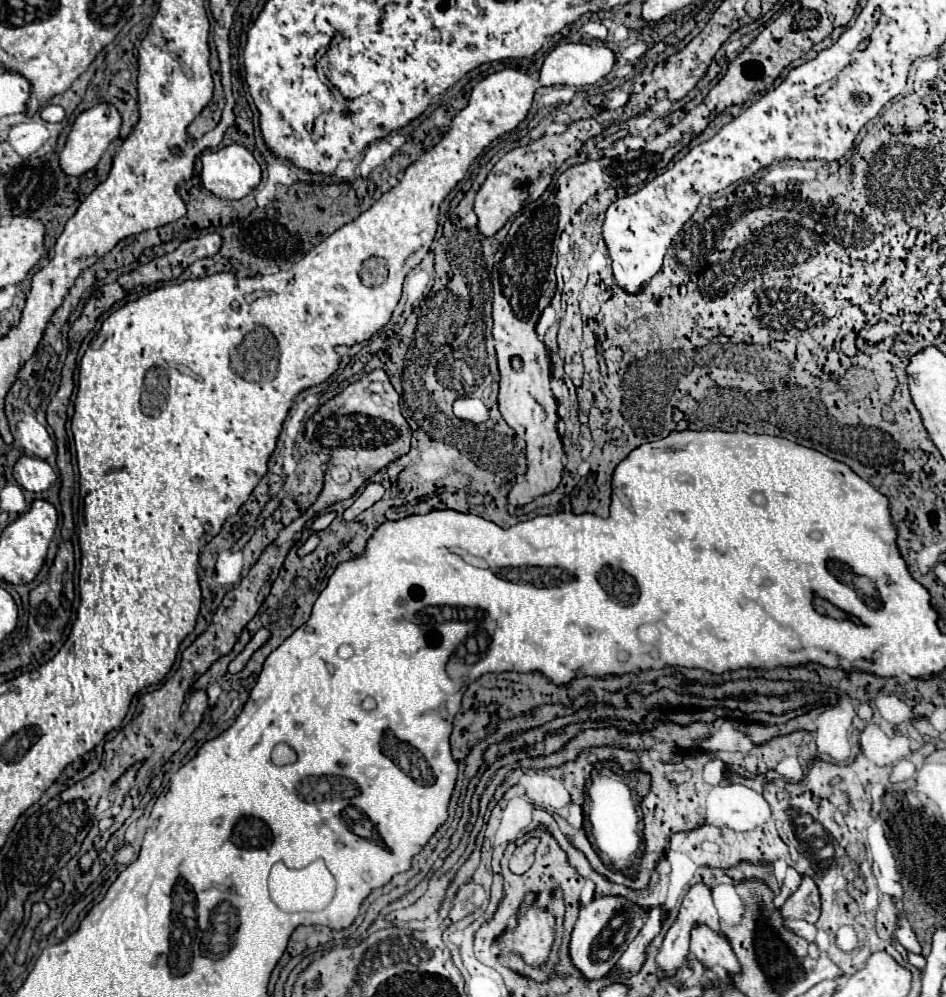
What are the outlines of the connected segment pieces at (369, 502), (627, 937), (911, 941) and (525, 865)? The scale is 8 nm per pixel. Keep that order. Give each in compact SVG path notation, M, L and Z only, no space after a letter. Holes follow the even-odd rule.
M367 484L367 488L365 488L365 490L361 492L361 496L353 502L353 506L345 510L343 518L345 518L347 522L355 520L363 510L367 510L367 508L371 508L375 502L379 502L379 500L383 498L383 494L385 494L385 488L383 488L381 484Z
M603 896L595 898L589 906L581 908L575 928L571 932L569 942L569 958L571 964L581 972L585 980L599 980L603 978L627 950L629 942L639 934L647 912L641 910L637 904L621 898L621 896Z
M901 920L901 922L899 922L899 928L897 928L895 938L897 938L897 942L899 942L899 944L901 944L901 946L903 946L907 952L921 954L921 944L917 942L915 932L911 930L911 926L909 926L905 920Z
M519 846L517 850L513 852L513 856L511 856L511 862L509 862L509 868L515 872L515 874L523 874L525 870L529 870L529 866L533 864L533 850L531 850L531 854L523 848L523 846ZM515 852L517 852L517 856L515 856Z

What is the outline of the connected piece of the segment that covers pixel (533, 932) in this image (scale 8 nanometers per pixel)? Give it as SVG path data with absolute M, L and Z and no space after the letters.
M531 904L525 914L517 916L517 924L509 928L507 938L501 940L501 946L521 954L527 964L541 966L553 944L553 926L555 918L547 910L539 910Z

